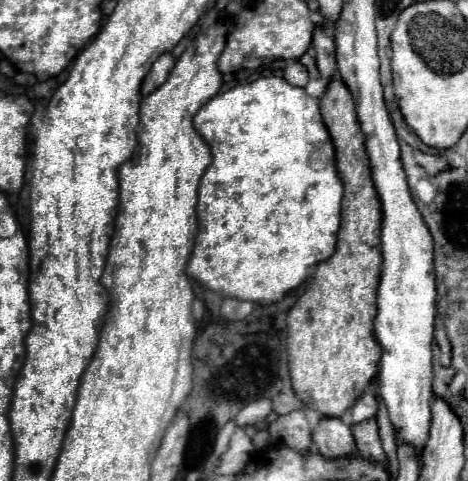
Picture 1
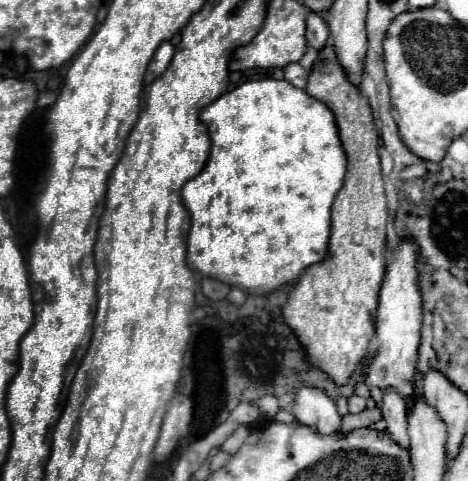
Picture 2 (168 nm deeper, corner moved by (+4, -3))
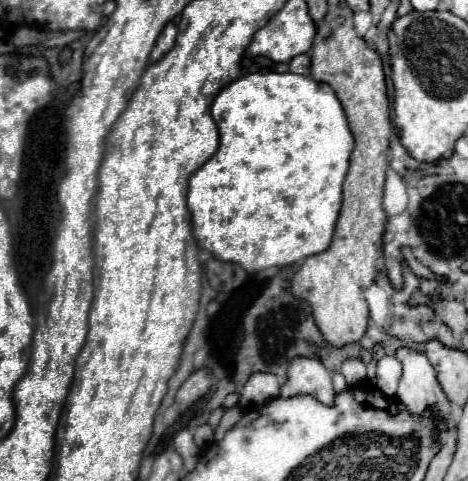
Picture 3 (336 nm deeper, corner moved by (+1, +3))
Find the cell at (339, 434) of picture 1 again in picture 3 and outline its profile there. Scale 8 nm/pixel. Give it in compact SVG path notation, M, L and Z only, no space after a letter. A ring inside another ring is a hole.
M296 358L288 368L288 382L280 390L280 398L308 394L324 406L334 406L336 392L332 388L332 374L316 358Z

